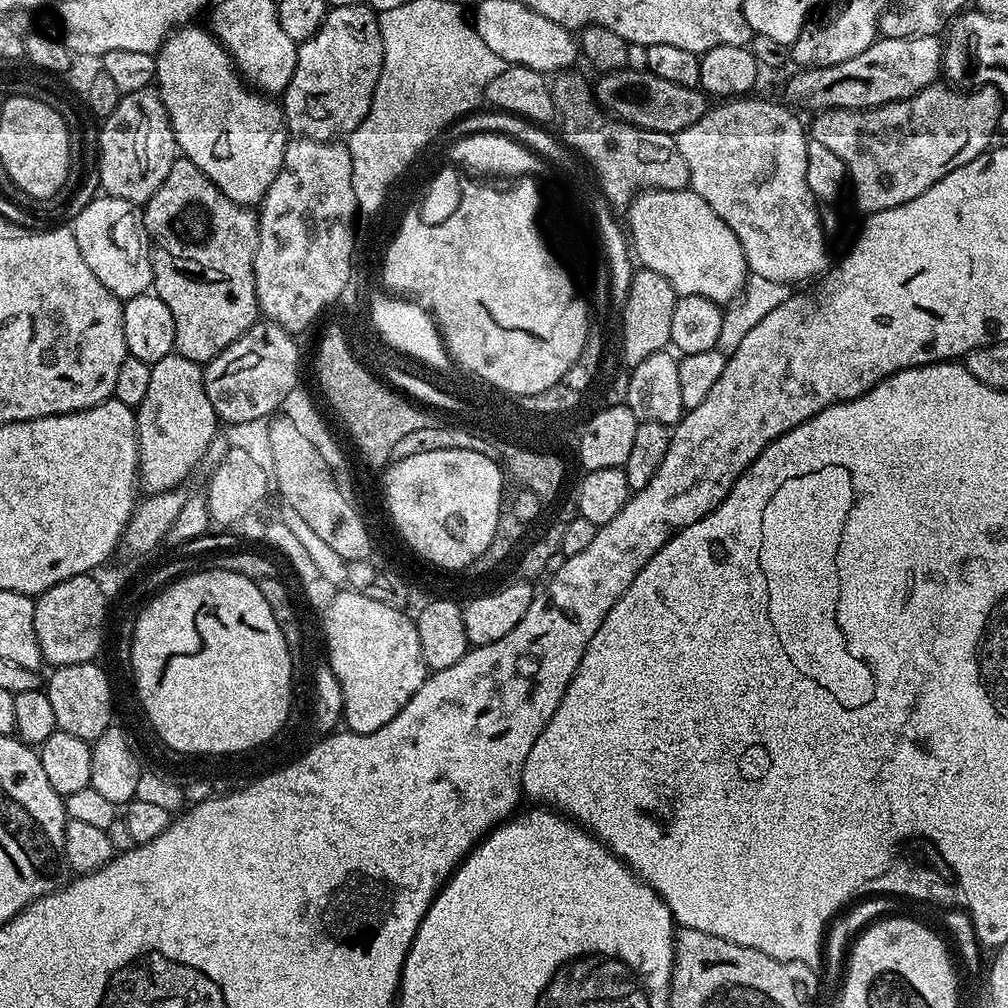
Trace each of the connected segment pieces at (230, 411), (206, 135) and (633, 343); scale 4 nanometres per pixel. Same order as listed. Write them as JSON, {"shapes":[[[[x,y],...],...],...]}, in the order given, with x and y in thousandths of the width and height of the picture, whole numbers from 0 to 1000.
{"shapes":[[[[262,315],[201,362],[204,395],[212,403],[215,418],[250,421],[261,413],[269,414],[279,404],[298,377],[298,345],[294,337],[281,323]]],[[[179,26],[168,32],[159,51],[154,53],[155,78],[160,101],[171,123],[175,146],[182,158],[192,161],[232,200],[254,204],[268,188],[268,181],[276,173],[282,160],[282,150],[288,138],[286,124],[282,122],[282,108],[273,98],[259,93],[240,78],[221,44],[205,27]]],[[[638,264],[628,269],[625,292],[617,307],[619,318],[615,321],[615,329],[619,332],[620,362],[637,359],[637,355],[645,355],[645,351],[658,349],[666,342],[665,319],[672,297],[669,284],[665,284],[665,280],[657,272],[649,272],[649,268]]]]}

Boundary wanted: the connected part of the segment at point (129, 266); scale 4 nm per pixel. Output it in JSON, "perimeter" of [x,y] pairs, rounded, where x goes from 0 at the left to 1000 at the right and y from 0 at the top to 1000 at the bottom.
{"perimeter":[[[99,192],[73,218],[70,223],[77,248],[85,256],[93,276],[109,288],[118,298],[125,299],[144,293],[151,286],[151,247],[142,209],[121,196]]]}

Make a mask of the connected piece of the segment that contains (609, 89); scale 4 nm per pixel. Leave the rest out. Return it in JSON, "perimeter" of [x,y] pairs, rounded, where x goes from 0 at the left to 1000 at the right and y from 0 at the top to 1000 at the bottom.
{"perimeter":[[[614,67],[612,71],[600,71],[594,76],[595,80],[590,80],[589,94],[596,107],[602,109],[606,114],[610,115],[612,119],[619,119],[622,123],[628,123],[634,127],[640,127],[646,131],[662,131],[664,133],[674,133],[677,129],[681,129],[685,125],[688,125],[694,118],[699,115],[704,106],[704,99],[699,92],[695,91],[693,86],[682,87],[681,85],[673,85],[673,81],[661,81],[661,77],[653,77],[648,71],[631,71],[627,67]]]}

